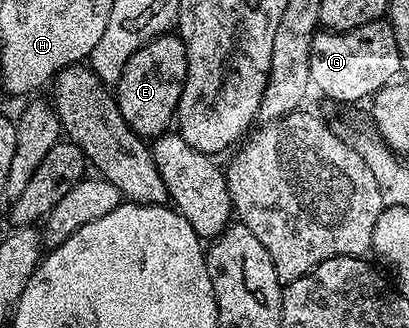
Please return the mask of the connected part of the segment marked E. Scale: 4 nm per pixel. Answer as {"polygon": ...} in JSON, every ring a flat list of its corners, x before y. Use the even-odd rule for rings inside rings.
{"polygon":[[177,33,157,35,148,41,124,65,124,73,116,85,118,108,137,135,157,137,171,130,178,113,178,102,186,84,188,57,182,36]]}

